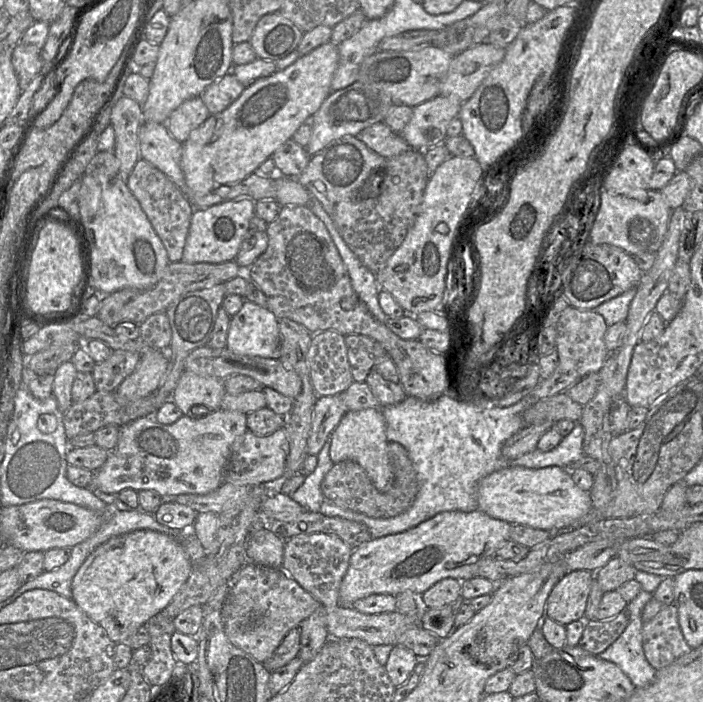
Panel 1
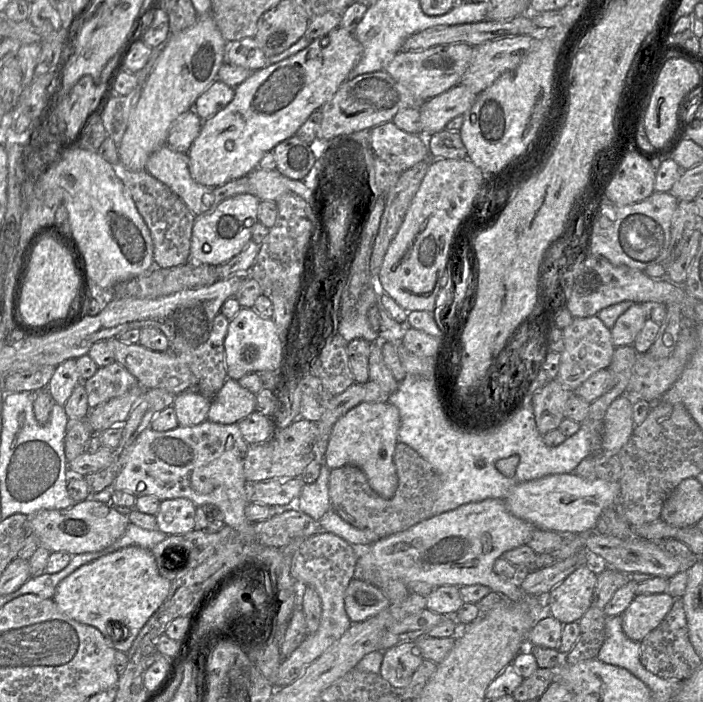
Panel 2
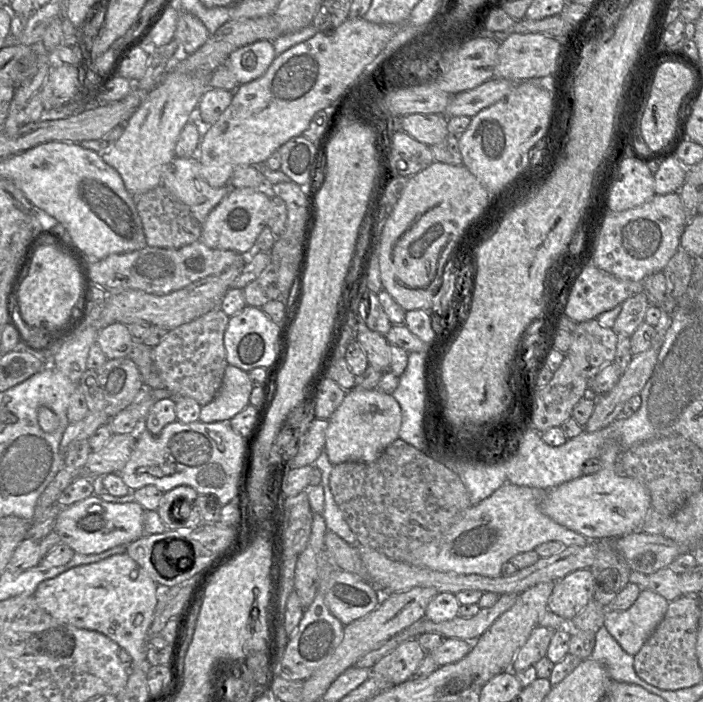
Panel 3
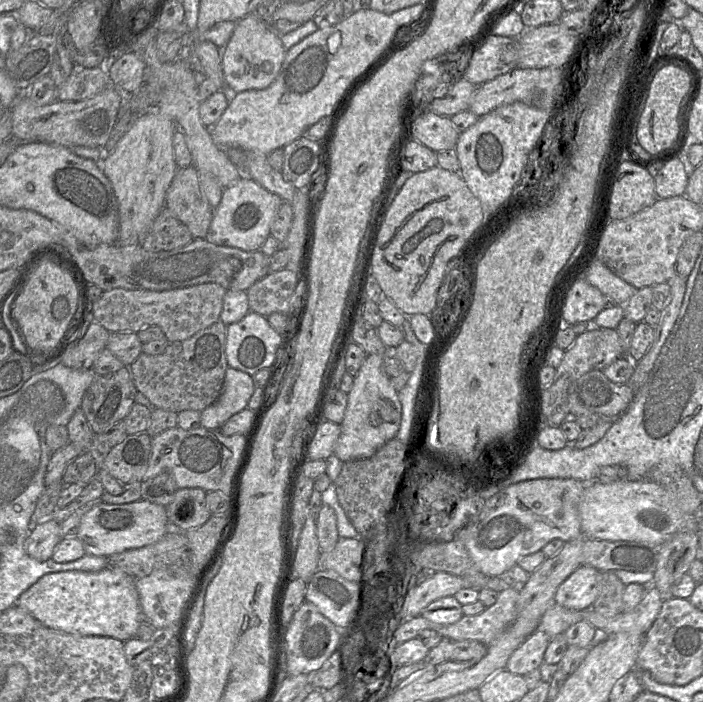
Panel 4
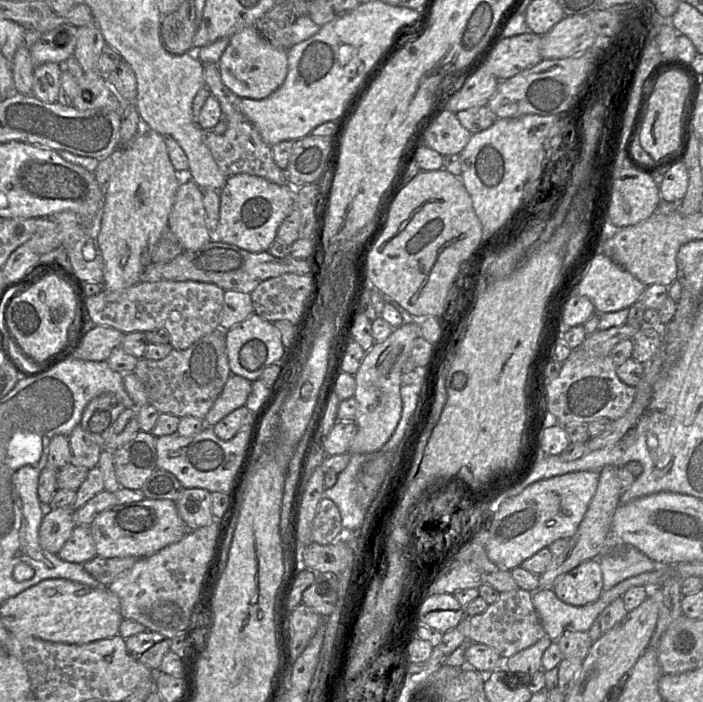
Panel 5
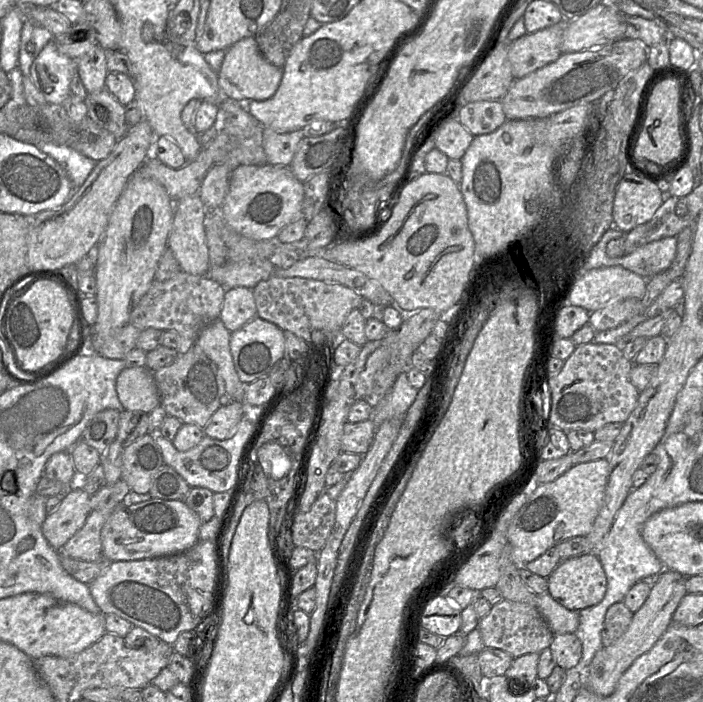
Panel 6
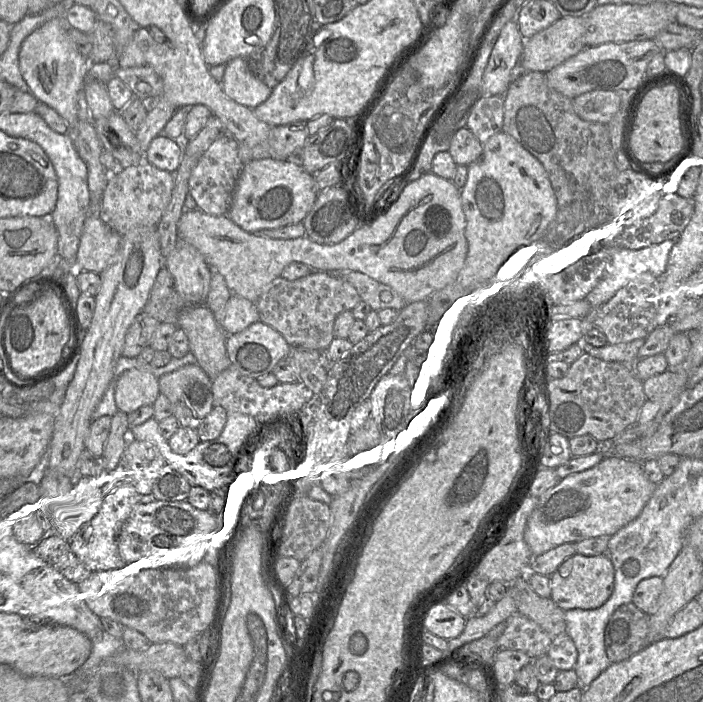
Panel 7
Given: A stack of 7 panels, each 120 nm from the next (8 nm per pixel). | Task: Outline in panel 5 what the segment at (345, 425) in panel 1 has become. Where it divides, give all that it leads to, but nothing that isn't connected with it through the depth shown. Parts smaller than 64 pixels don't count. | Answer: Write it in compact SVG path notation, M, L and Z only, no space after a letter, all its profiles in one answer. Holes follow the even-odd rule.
M416 320L404 323L381 343L375 343L365 352L364 359L355 374L356 388L354 398L358 409L355 423L357 434L350 443L350 454L369 454L378 452L393 434L402 412L400 395L402 365L410 358L413 342L421 336L420 326Z

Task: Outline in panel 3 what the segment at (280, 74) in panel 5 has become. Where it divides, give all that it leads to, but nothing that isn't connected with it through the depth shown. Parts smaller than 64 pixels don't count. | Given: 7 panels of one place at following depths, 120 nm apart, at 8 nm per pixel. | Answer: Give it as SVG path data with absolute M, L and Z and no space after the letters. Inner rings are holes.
M258 40L231 52L225 65L240 85L261 77L276 56L273 41Z

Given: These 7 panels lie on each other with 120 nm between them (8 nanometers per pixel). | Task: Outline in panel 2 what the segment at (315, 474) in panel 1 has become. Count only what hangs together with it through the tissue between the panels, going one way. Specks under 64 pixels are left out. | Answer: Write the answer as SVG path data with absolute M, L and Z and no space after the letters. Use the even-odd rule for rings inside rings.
M327 465L321 466L317 480L311 484L305 484L298 498L293 499L287 505L271 506L275 509L275 514L297 510L319 521L332 508L328 492L330 470Z

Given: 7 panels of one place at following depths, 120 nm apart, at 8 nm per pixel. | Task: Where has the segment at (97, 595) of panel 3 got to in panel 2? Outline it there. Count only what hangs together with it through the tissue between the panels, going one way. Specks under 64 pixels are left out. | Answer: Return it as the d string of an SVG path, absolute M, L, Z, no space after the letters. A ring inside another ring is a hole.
M129 546L76 569L57 585L52 599L68 617L96 628L116 651L127 653L170 587L171 581L160 575L150 550Z

